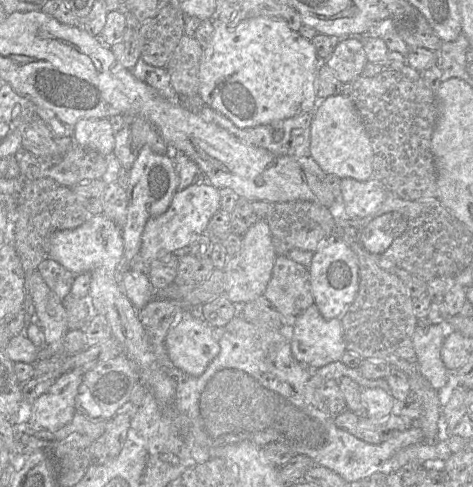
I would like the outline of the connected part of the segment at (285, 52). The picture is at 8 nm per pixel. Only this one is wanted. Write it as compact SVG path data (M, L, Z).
M254 17L242 21L234 28L228 27L219 19L213 19L214 32L211 41L203 49L199 69L199 95L204 104L228 118L236 127L241 129L252 128L260 125L269 125L297 116L301 113L313 112L317 106L316 75L318 74L318 57L311 41L290 29L288 24L281 19L271 17Z

